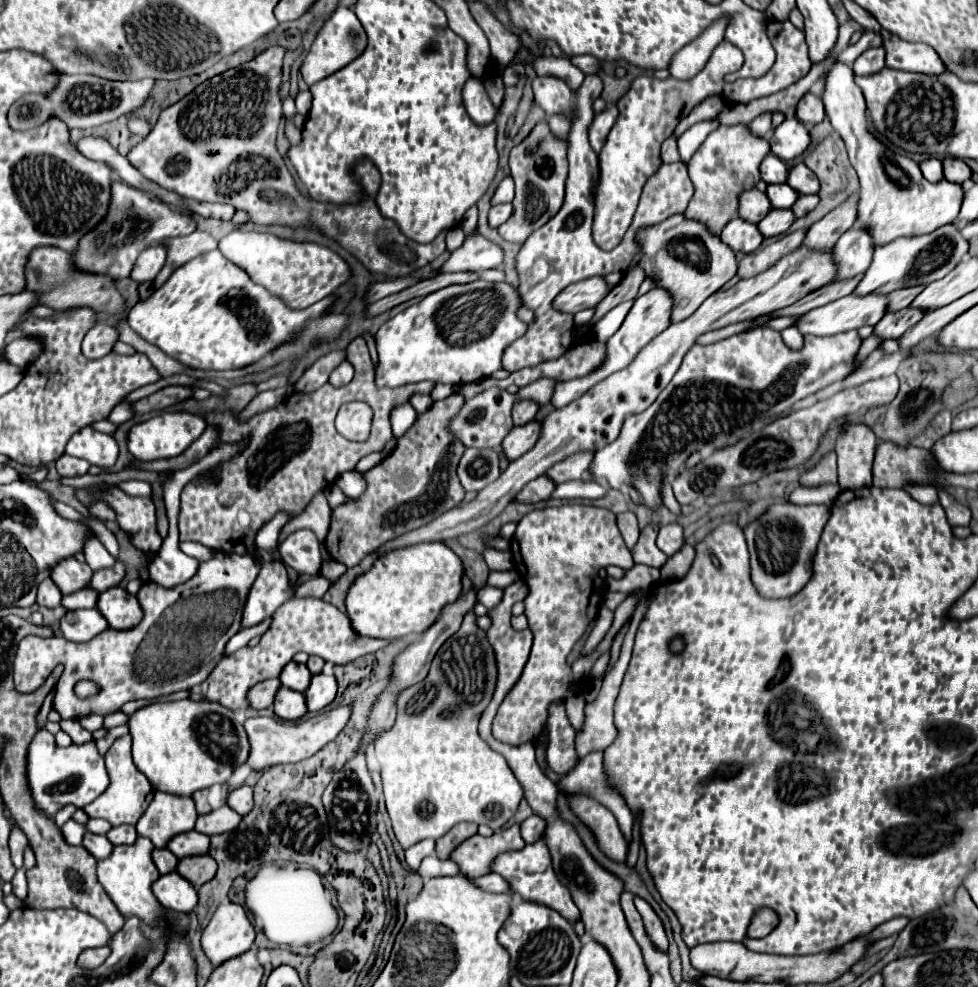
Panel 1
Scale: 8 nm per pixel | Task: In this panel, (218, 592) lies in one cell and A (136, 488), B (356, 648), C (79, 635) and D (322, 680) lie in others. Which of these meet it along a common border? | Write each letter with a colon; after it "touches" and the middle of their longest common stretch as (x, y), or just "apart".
A: apart
B: touches (212, 669)
C: touches (99, 633)
D: apart

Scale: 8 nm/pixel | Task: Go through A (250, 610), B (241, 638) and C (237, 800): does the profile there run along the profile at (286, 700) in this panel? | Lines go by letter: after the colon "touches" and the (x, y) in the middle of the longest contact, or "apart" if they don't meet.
A: apart
B: apart
C: apart

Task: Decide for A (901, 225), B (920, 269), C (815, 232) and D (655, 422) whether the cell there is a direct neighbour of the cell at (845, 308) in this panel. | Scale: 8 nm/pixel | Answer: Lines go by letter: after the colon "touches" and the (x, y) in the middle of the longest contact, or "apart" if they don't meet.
A: apart
B: touches (870, 293)
C: apart
D: touches (829, 335)

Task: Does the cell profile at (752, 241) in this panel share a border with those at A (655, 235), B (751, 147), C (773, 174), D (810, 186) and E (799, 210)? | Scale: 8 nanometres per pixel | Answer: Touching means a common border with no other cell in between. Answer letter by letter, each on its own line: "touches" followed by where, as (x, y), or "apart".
A: touches (726, 244)
B: touches (725, 224)
C: apart
D: apart
E: apart

